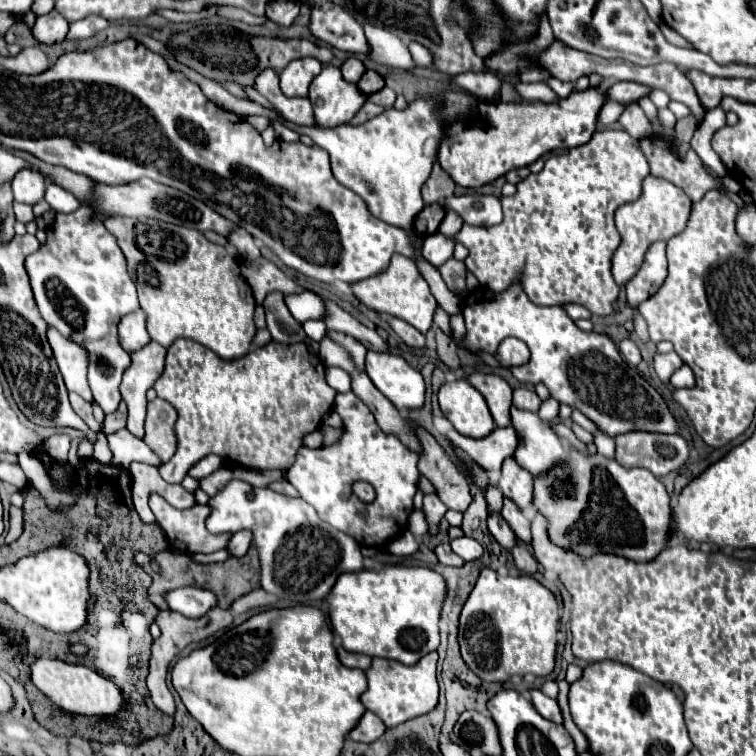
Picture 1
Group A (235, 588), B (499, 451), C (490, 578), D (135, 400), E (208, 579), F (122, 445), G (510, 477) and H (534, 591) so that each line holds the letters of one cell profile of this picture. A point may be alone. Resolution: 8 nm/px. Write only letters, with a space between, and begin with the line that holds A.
A E
B
C H
D
F
G

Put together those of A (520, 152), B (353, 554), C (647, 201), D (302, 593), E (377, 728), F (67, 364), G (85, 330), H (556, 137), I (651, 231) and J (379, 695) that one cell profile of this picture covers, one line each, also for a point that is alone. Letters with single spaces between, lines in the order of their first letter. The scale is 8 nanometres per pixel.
A H
B D
C I
E
F
G
J

